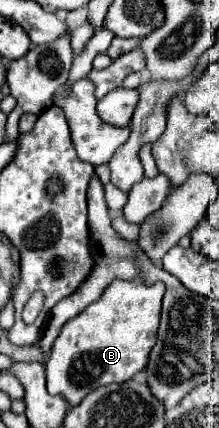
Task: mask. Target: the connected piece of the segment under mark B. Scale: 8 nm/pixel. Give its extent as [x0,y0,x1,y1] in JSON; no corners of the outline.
[46,279,164,405]

